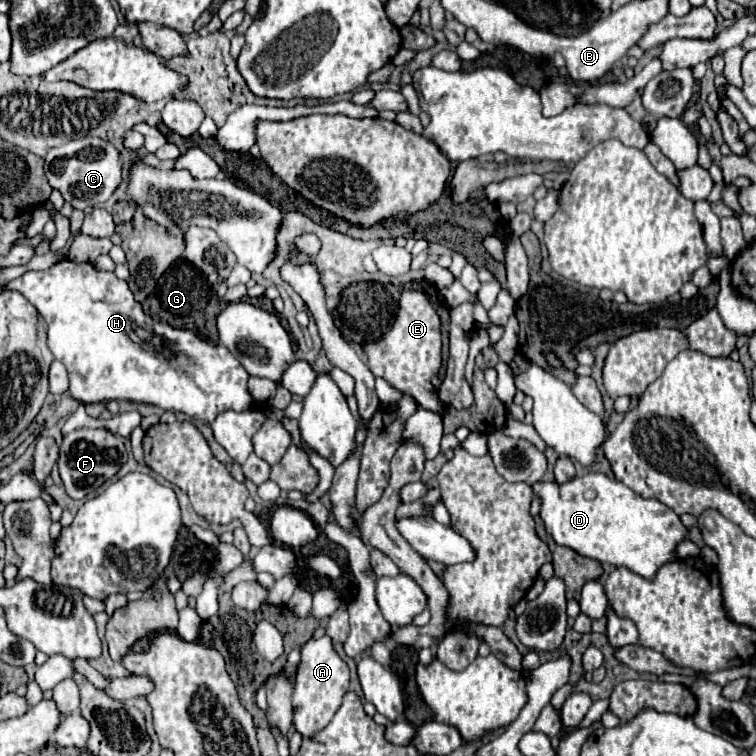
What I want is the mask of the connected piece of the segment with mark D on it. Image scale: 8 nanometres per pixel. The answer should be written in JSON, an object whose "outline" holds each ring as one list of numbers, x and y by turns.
{"outline":[[590,472,562,486,556,482,536,482,532,488,542,500,540,516,556,544,616,568,626,566,646,580,652,580,664,564,678,560,676,548,688,538,688,528,672,508,654,498,642,498,632,488,604,474]]}

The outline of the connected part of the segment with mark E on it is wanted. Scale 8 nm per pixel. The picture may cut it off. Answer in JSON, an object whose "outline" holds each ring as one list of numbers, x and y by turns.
{"outline":[[404,290,398,300,398,312,392,328,380,336,380,340,372,340,372,344,362,344,360,348,368,358,368,368,374,376,384,378,402,394,412,396,422,408,444,416,444,404,440,404,438,392,432,386,432,378,438,374,442,364,440,318,422,292]]}

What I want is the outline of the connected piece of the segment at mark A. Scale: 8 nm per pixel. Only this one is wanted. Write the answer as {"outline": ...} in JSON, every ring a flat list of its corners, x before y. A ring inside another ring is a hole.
{"outline":[[318,638,318,640,308,640,302,646,302,660,296,672,296,684,294,684,294,696,292,696,292,706,294,706,294,728,302,736,312,736,314,732,322,730,334,716,334,712,342,704,342,696,348,690,350,682,350,672,346,662,334,652,330,638]]}

